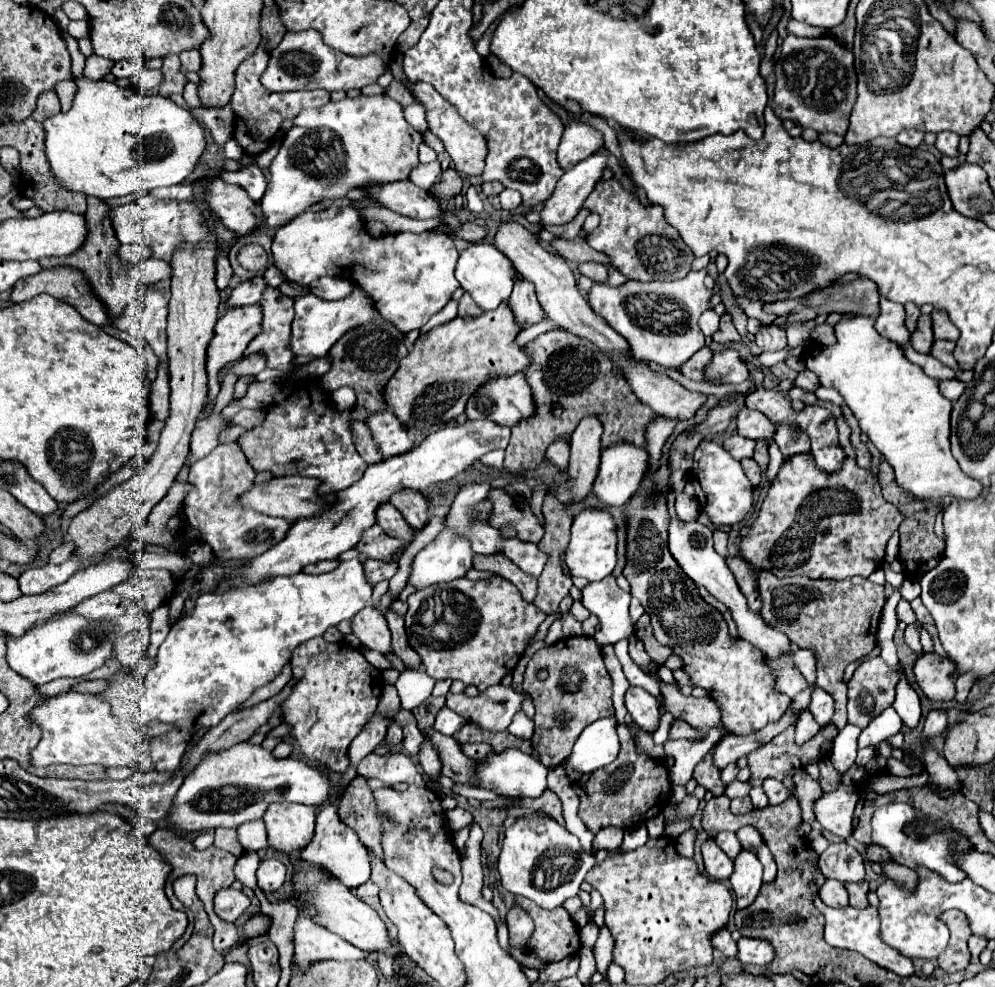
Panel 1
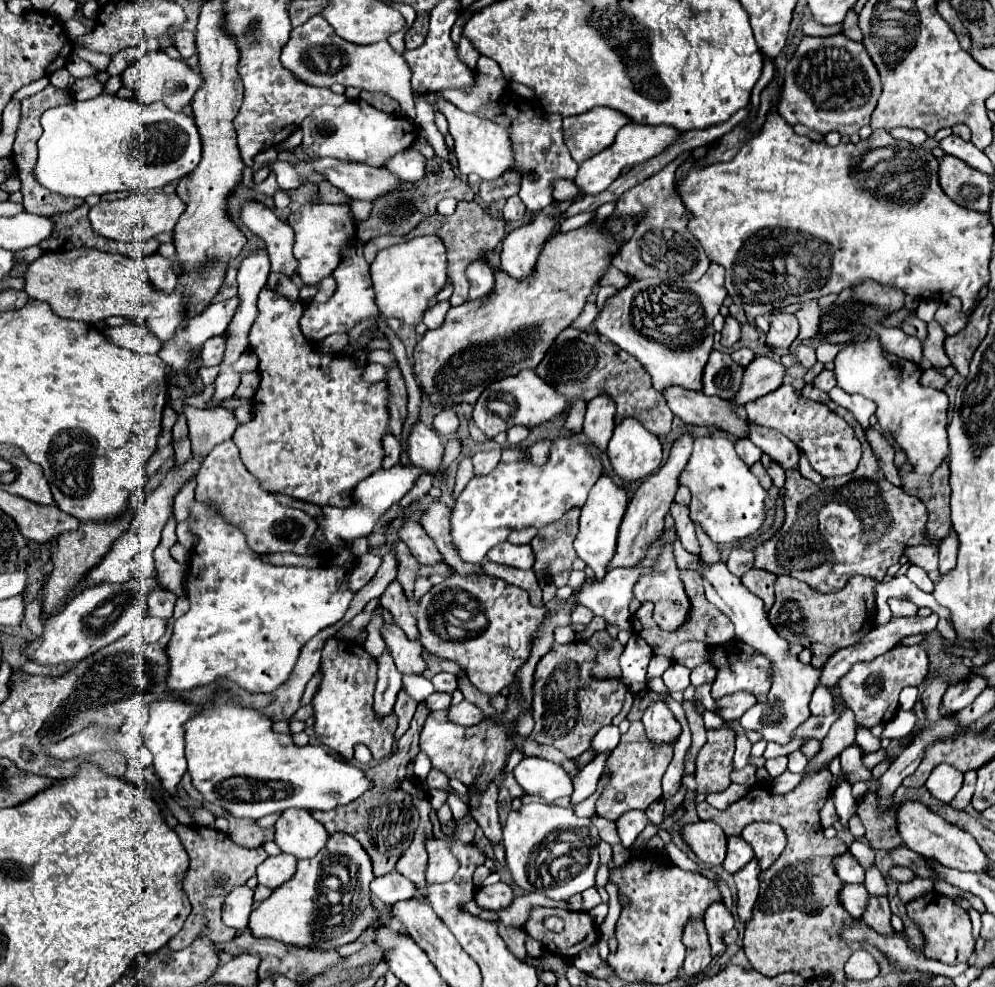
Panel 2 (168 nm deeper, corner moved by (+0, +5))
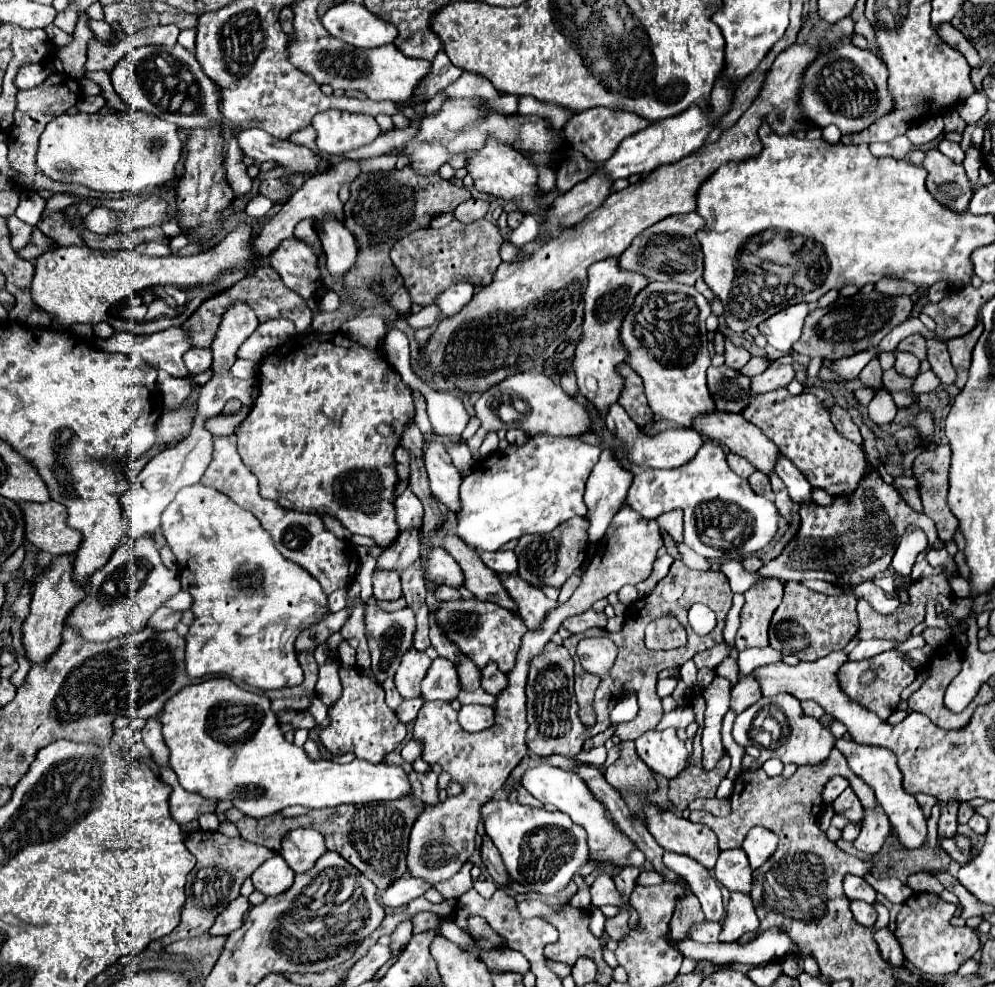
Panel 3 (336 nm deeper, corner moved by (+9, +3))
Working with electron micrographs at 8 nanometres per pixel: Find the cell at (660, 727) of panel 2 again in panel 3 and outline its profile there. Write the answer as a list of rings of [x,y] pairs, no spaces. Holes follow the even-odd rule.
[[[675,729],[647,731],[637,741],[637,753],[651,771],[665,779],[675,779],[687,765],[685,743],[677,739]]]

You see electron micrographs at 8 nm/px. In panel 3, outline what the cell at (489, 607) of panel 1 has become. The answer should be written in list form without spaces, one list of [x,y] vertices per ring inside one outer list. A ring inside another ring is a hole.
[[[479,599],[473,601],[443,601],[437,619],[449,639],[453,639],[459,649],[463,651],[465,657],[475,661],[477,667],[485,665],[489,659],[497,661],[499,669],[503,673],[509,673],[515,667],[515,657],[521,647],[521,637],[527,631],[523,621],[515,617],[511,611],[495,605],[495,603],[485,603]]]

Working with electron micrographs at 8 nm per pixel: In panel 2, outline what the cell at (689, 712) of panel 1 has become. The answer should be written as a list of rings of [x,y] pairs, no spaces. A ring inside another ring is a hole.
[[[746,691],[726,695],[722,699],[716,699],[716,715],[720,715],[724,721],[738,721],[754,703],[756,697]]]

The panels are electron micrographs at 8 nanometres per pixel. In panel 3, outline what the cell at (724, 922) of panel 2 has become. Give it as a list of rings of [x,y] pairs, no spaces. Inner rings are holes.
[[[665,851],[663,863],[669,869],[673,869],[675,873],[679,873],[689,883],[691,891],[701,901],[705,917],[709,921],[721,921],[721,917],[723,917],[721,889],[711,871],[707,867],[703,867],[699,861],[687,857],[687,855],[673,853],[673,851]]]

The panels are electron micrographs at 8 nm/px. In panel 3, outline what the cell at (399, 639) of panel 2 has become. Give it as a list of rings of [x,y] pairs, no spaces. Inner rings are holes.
[[[411,649],[411,653],[403,655],[403,661],[395,675],[395,685],[405,701],[421,697],[421,681],[429,665],[431,665],[431,659],[425,653],[419,653],[417,649]]]

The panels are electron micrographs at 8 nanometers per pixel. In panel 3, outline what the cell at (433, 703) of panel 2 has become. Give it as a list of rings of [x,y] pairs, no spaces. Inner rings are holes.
[[[411,699],[411,701],[403,703],[403,707],[395,709],[395,715],[397,715],[397,719],[401,719],[403,723],[411,723],[411,721],[417,717],[417,711],[419,711],[421,705],[423,705],[423,699]]]

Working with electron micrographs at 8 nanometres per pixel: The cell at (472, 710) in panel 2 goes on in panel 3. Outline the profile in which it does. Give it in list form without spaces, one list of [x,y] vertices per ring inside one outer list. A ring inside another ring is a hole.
[[[463,705],[459,711],[459,725],[465,731],[485,731],[495,725],[495,711],[487,705]]]

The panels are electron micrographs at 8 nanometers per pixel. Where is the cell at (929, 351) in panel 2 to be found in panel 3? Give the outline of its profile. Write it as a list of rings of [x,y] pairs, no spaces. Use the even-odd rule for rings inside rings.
[[[929,339],[927,341],[927,351],[929,351],[929,363],[931,363],[931,371],[945,383],[945,385],[953,385],[957,379],[957,373],[951,365],[951,357],[947,351],[947,345],[943,341],[935,341]]]

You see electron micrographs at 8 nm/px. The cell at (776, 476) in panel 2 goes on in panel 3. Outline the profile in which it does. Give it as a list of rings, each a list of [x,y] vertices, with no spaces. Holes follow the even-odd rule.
[[[771,475],[771,485],[773,485],[773,493],[775,493],[775,505],[779,509],[779,513],[787,519],[787,523],[791,523],[791,509],[793,509],[793,501],[787,493],[787,487],[783,485],[783,481],[777,475]]]

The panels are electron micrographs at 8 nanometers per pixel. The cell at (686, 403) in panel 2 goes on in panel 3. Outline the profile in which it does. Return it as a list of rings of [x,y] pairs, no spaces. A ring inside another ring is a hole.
[[[709,413],[709,417],[697,417],[695,419],[695,431],[699,431],[701,435],[707,435],[709,439],[719,441],[721,445],[725,445],[731,453],[751,461],[751,465],[759,471],[763,471],[765,475],[775,473],[775,463],[779,459],[779,449],[775,447],[773,441],[769,441],[755,425],[751,425],[749,421],[743,419],[743,415],[735,415],[735,413]]]

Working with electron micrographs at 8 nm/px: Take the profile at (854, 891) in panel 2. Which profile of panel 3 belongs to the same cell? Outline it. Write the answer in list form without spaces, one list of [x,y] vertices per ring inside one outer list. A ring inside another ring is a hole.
[[[851,901],[851,911],[857,923],[865,925],[865,927],[873,927],[877,921],[877,911],[873,905],[867,905],[863,901]]]

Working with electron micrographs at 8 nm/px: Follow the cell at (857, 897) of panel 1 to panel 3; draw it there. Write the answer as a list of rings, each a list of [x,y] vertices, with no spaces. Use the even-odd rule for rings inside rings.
[[[881,929],[873,935],[875,935],[875,941],[879,945],[881,957],[893,967],[903,967],[905,965],[905,955],[903,955],[903,949],[901,949],[897,937],[889,929]]]

